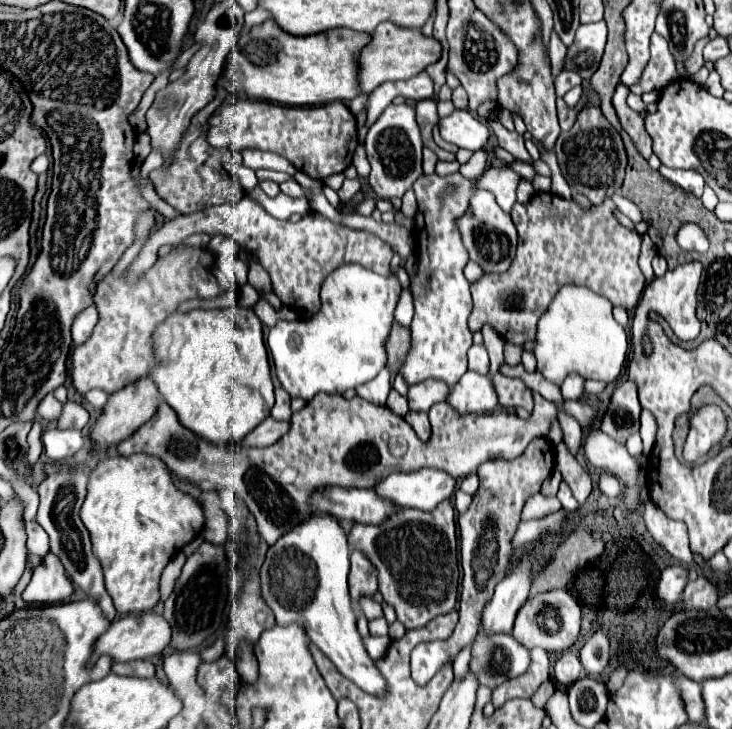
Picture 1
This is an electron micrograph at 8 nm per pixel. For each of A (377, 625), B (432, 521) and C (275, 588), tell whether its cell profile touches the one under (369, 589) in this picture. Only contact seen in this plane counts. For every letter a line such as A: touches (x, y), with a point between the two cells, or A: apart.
A: apart
B: touches (370, 563)
C: touches (347, 580)

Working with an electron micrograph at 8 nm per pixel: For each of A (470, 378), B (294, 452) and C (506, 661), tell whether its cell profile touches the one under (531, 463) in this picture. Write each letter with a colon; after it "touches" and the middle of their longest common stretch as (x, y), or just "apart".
A: apart
B: touches (495, 459)
C: touches (475, 634)

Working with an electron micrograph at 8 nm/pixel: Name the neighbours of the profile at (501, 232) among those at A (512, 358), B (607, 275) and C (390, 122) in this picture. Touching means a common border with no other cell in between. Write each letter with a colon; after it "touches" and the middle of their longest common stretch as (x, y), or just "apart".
A: apart
B: touches (515, 247)
C: apart

